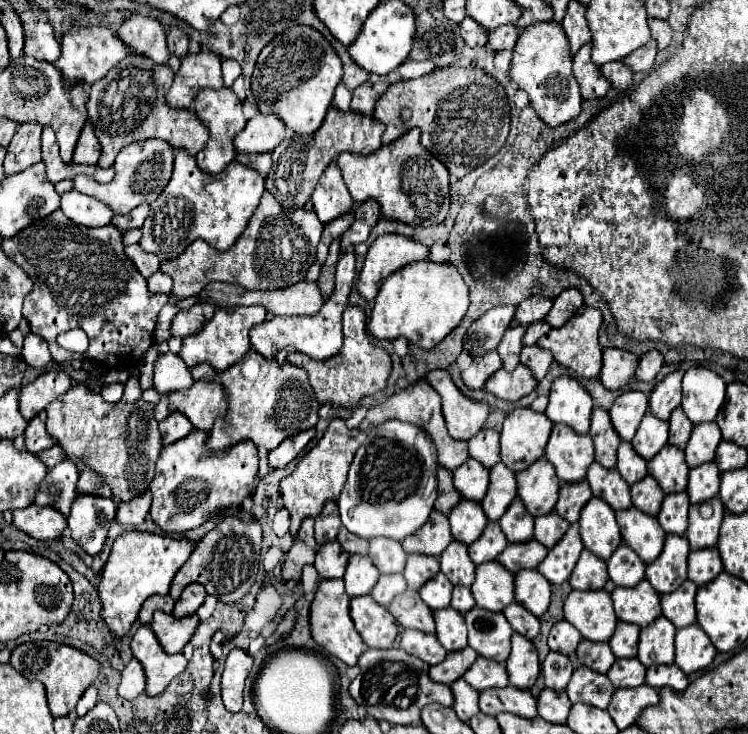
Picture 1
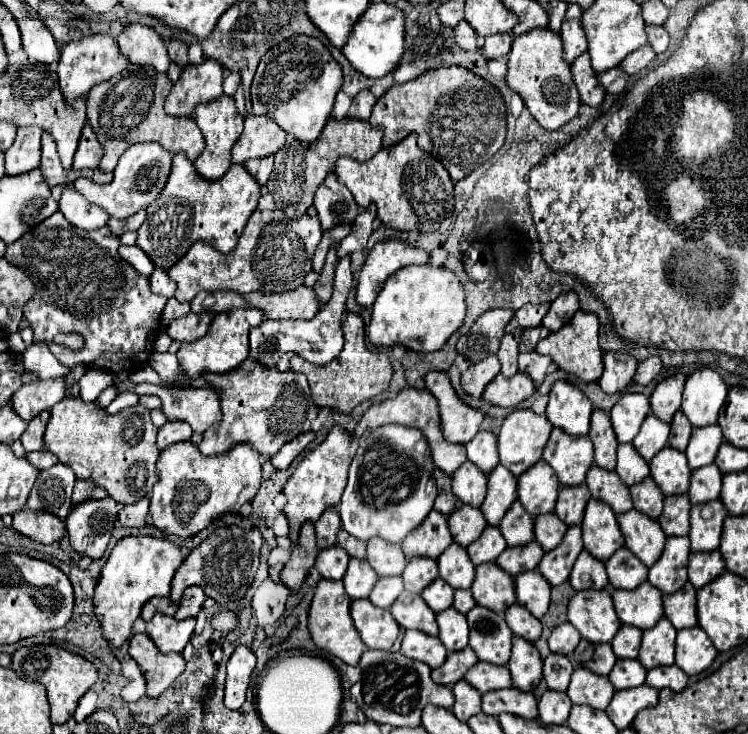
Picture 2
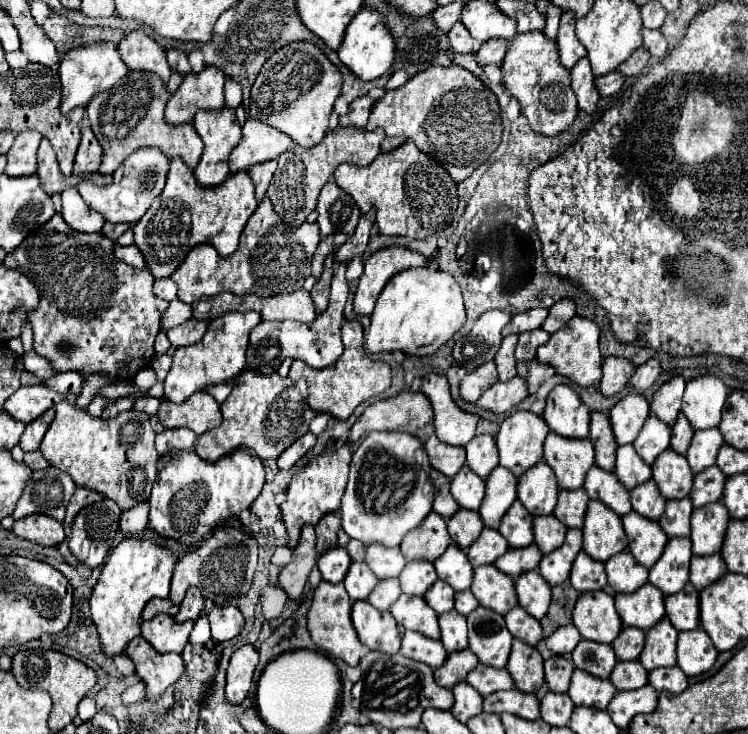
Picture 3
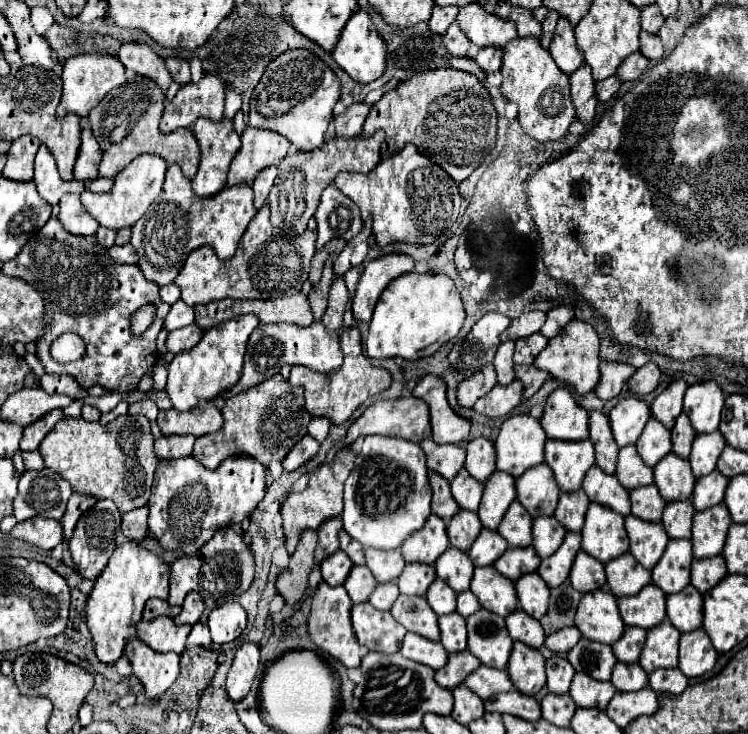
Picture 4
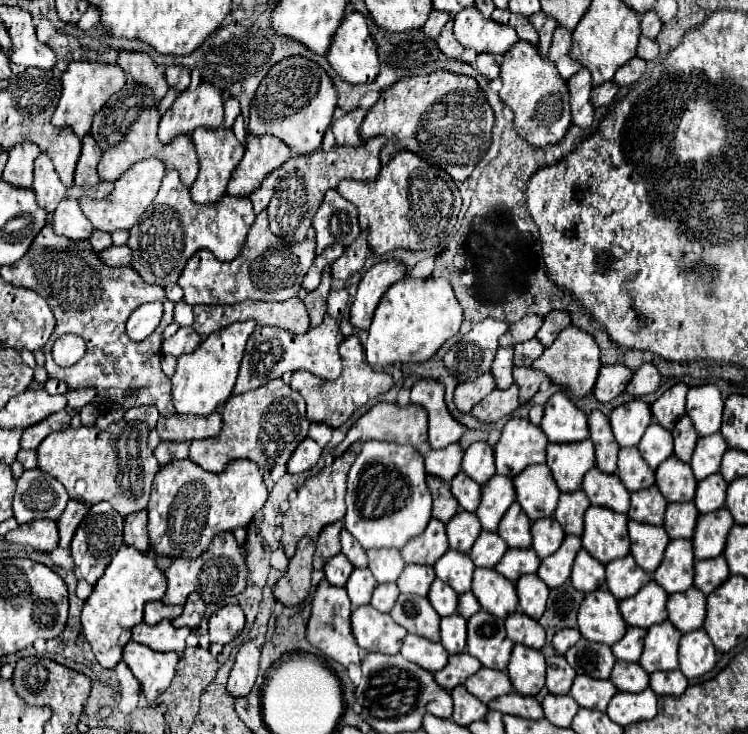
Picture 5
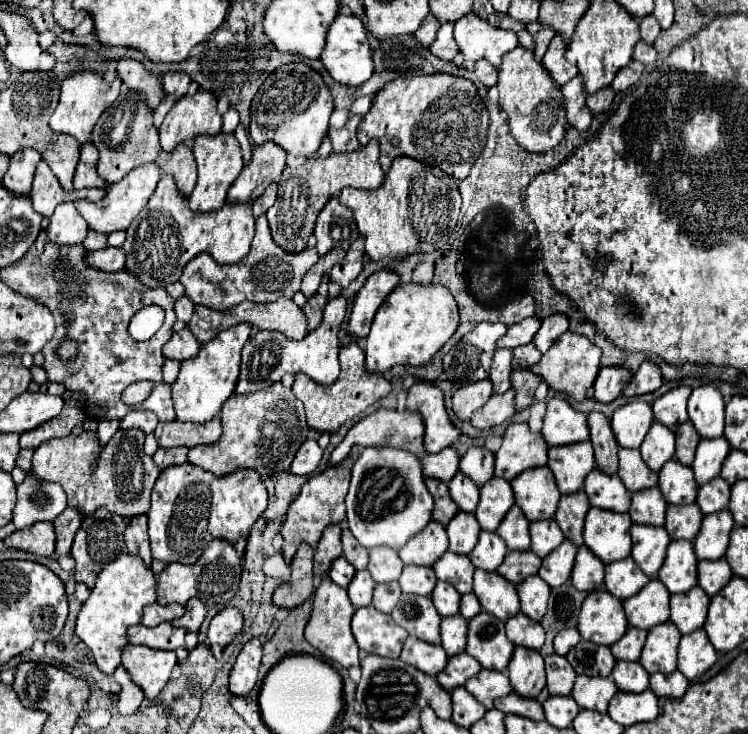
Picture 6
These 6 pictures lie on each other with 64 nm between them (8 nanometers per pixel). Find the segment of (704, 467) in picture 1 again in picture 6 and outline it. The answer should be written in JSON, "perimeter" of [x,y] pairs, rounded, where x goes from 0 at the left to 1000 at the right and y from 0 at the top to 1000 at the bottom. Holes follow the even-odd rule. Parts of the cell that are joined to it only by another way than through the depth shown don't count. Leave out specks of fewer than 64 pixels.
{"perimeter":[[[957,649],[955,654],[949,654],[933,665],[930,687],[936,689],[936,695],[941,700],[968,695],[973,689],[973,681],[976,681],[976,662],[963,649]]]}

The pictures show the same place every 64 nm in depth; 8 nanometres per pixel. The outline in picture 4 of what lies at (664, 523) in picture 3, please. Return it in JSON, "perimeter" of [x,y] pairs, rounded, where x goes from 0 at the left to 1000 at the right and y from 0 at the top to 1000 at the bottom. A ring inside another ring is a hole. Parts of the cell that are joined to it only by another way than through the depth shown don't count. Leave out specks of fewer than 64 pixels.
{"perimeter":[[[922,681],[893,684],[885,703],[885,717],[896,733],[922,733],[928,689]]]}

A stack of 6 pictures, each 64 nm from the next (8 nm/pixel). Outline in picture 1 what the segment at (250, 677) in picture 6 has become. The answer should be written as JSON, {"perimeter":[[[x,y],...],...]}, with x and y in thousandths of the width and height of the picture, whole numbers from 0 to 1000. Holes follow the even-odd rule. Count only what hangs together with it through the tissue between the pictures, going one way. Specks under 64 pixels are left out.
{"perimeter":[[[313,883],[299,905],[297,916],[297,956],[302,967],[321,970],[324,967],[324,943],[326,926],[337,910],[337,894],[326,886]]]}

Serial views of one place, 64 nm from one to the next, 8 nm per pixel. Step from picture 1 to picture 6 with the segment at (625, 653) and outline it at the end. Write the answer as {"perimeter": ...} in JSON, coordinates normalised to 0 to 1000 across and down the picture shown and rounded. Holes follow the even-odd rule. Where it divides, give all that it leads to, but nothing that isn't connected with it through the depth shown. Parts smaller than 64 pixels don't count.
{"perimeter":[[[842,853],[840,861],[824,877],[816,880],[816,886],[818,886],[824,899],[845,899],[845,902],[850,902],[856,896],[861,872],[864,872],[864,858]]]}

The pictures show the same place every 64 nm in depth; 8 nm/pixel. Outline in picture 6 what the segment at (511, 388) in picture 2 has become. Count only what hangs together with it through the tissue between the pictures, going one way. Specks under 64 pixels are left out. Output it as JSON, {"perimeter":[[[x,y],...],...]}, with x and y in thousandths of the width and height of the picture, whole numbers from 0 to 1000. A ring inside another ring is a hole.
{"perimeter":[[[684,529],[674,537],[658,537],[652,542],[652,548],[628,567],[631,580],[636,580],[642,586],[650,586],[650,583],[666,580],[674,572],[679,572],[690,561],[687,540],[690,540],[690,534]]]}

